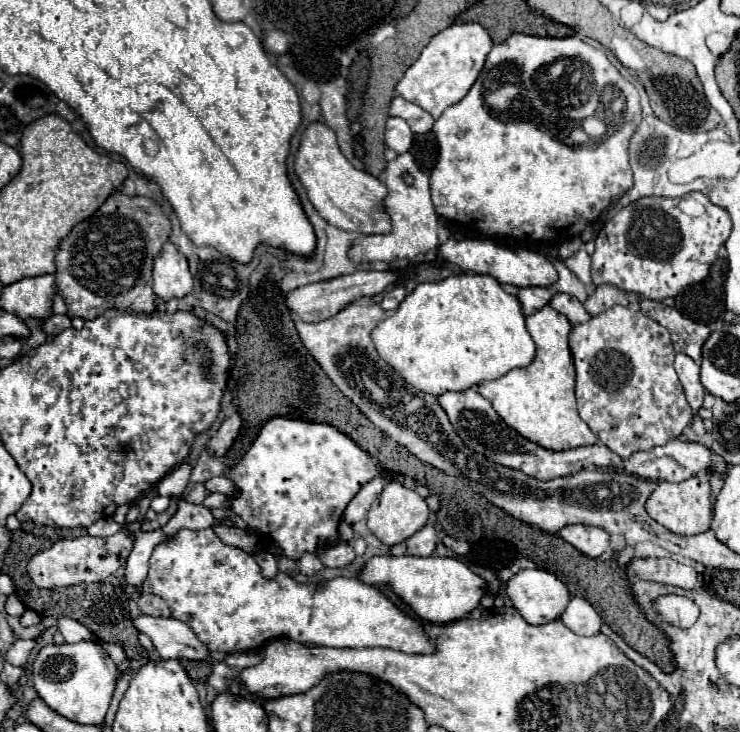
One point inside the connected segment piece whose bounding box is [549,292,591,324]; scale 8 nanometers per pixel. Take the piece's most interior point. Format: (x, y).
(569, 305)

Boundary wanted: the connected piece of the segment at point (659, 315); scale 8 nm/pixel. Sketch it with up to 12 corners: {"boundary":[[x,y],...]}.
{"boundary":[[657,304],[647,316],[671,332],[675,352],[701,362],[709,326],[693,322],[679,310]]}

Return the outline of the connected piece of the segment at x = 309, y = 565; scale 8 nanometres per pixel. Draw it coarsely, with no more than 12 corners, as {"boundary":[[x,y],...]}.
{"boundary":[[304,553],[296,561],[300,571],[312,576],[325,567],[317,556]]}

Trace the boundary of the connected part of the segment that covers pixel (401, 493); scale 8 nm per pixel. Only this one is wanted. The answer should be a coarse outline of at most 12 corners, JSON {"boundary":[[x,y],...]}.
{"boundary":[[391,480],[367,512],[367,526],[385,546],[427,524],[417,492]]}

